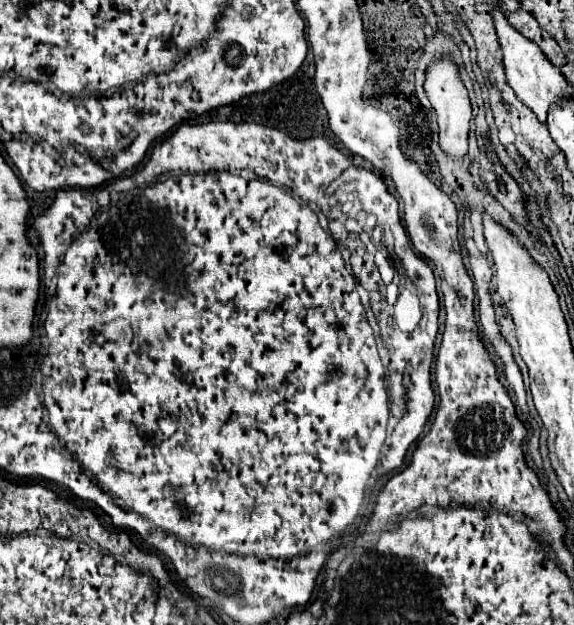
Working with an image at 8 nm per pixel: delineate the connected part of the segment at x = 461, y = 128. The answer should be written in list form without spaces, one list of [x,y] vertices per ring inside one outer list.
[[[437,60],[429,66],[427,70],[427,80],[425,80],[425,92],[431,100],[431,106],[437,112],[437,122],[439,122],[439,146],[441,150],[453,158],[459,160],[467,156],[467,134],[469,134],[469,120],[471,120],[471,104],[467,90],[459,78],[457,66],[451,60]]]

